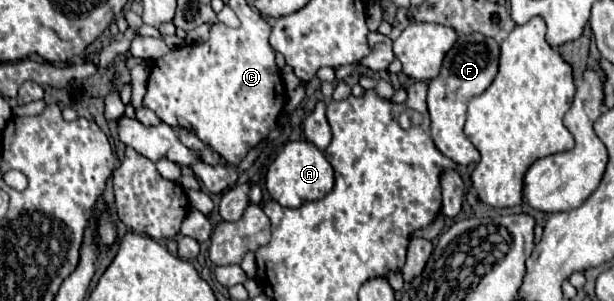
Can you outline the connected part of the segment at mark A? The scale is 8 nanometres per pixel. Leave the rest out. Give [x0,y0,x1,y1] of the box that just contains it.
[265,141,333,207]

